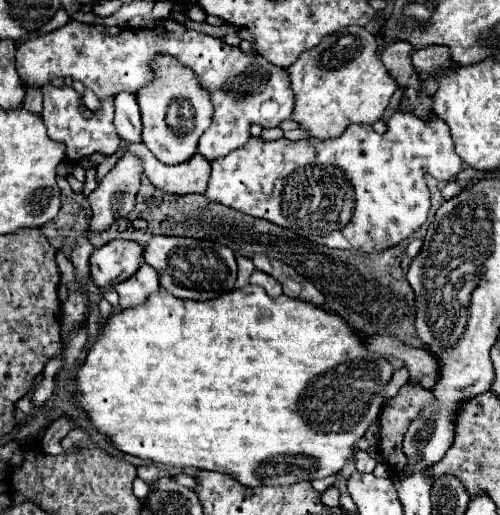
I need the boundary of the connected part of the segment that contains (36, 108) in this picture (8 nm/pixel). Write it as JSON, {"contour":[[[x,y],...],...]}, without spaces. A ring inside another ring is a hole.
{"contour":[[[28,90],[26,94],[26,100],[24,100],[24,108],[40,114],[42,112],[42,92],[36,92],[36,90]]]}

